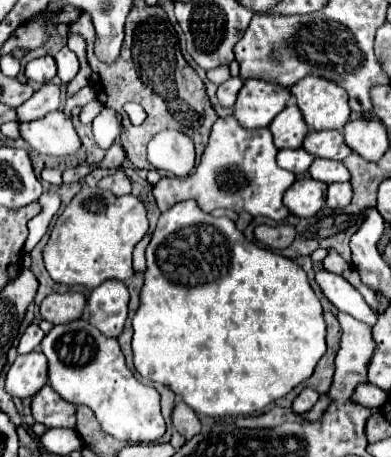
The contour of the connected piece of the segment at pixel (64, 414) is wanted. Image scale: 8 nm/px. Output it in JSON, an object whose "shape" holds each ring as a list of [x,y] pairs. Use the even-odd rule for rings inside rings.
{"shape":[[[49,384],[43,386],[31,402],[35,422],[47,428],[71,428],[75,430],[75,406],[65,402]]]}

